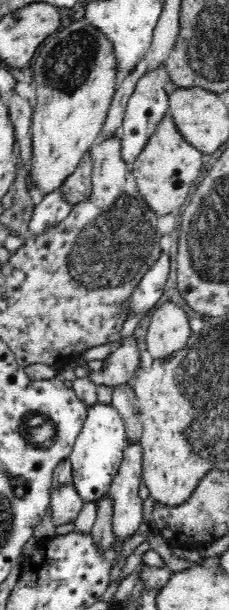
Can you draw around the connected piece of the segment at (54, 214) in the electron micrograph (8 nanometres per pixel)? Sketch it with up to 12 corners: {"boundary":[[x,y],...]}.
{"boundary":[[58,190],[34,207],[28,232],[59,225],[73,205]]}

